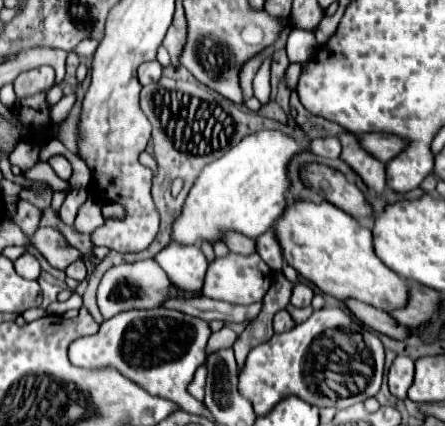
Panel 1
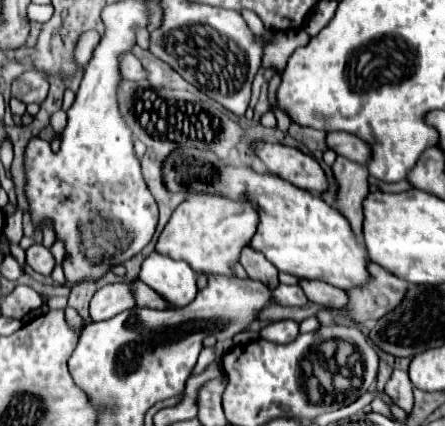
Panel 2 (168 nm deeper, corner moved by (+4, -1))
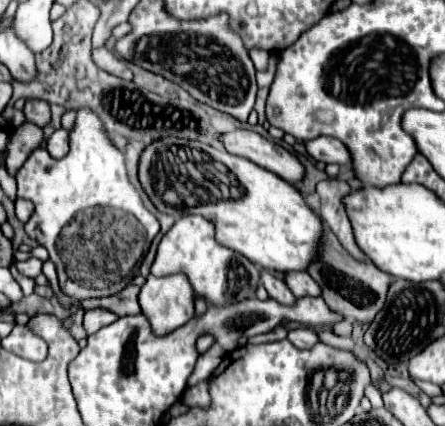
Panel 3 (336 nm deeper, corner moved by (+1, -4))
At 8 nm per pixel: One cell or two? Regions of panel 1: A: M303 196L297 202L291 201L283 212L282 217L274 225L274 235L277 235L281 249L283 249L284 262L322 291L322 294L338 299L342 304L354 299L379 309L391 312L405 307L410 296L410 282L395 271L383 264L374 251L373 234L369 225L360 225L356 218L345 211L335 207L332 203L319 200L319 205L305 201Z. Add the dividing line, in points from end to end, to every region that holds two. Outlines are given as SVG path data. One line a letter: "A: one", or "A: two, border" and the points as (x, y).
A: one

